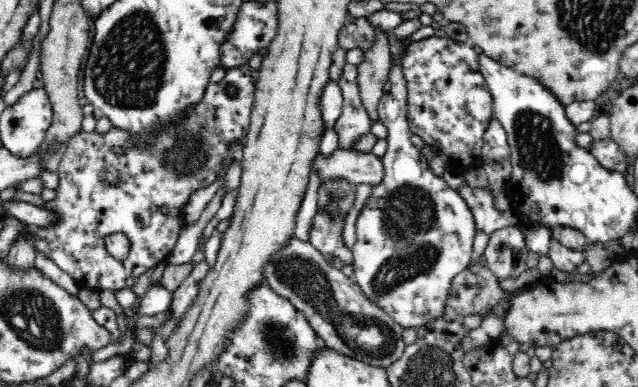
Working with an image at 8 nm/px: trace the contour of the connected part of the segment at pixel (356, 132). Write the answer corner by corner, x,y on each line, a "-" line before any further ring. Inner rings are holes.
346,64
338,82
344,94
342,112
331,124
338,138
337,149
341,151
357,152
355,144
361,140
361,136
371,132
372,120
360,102
355,78
357,78
357,67

